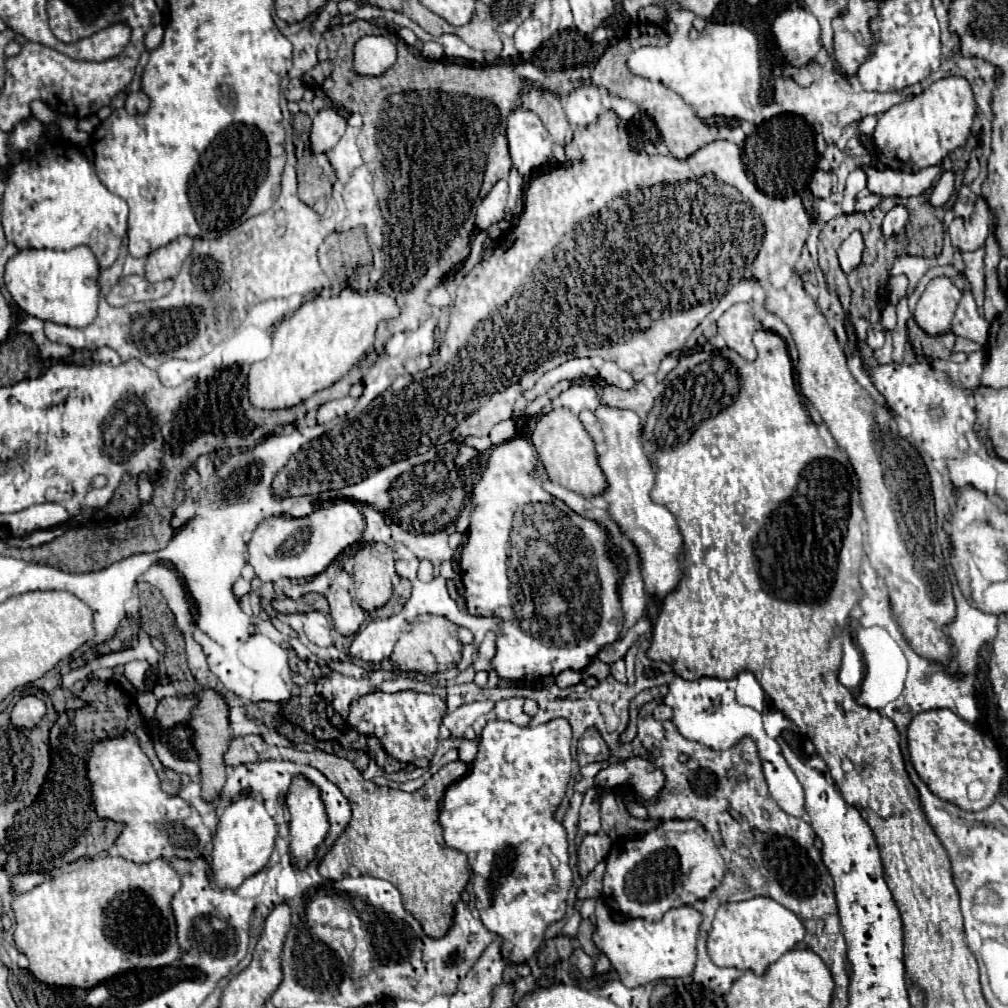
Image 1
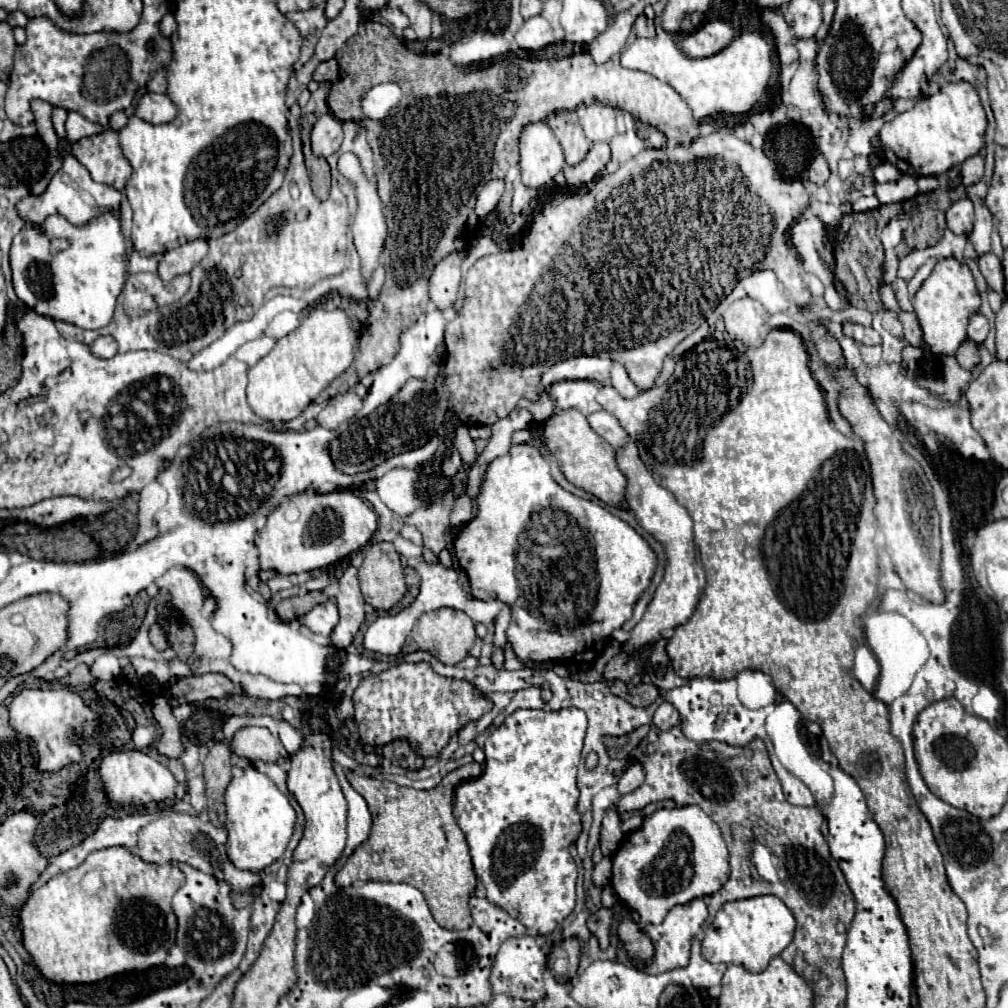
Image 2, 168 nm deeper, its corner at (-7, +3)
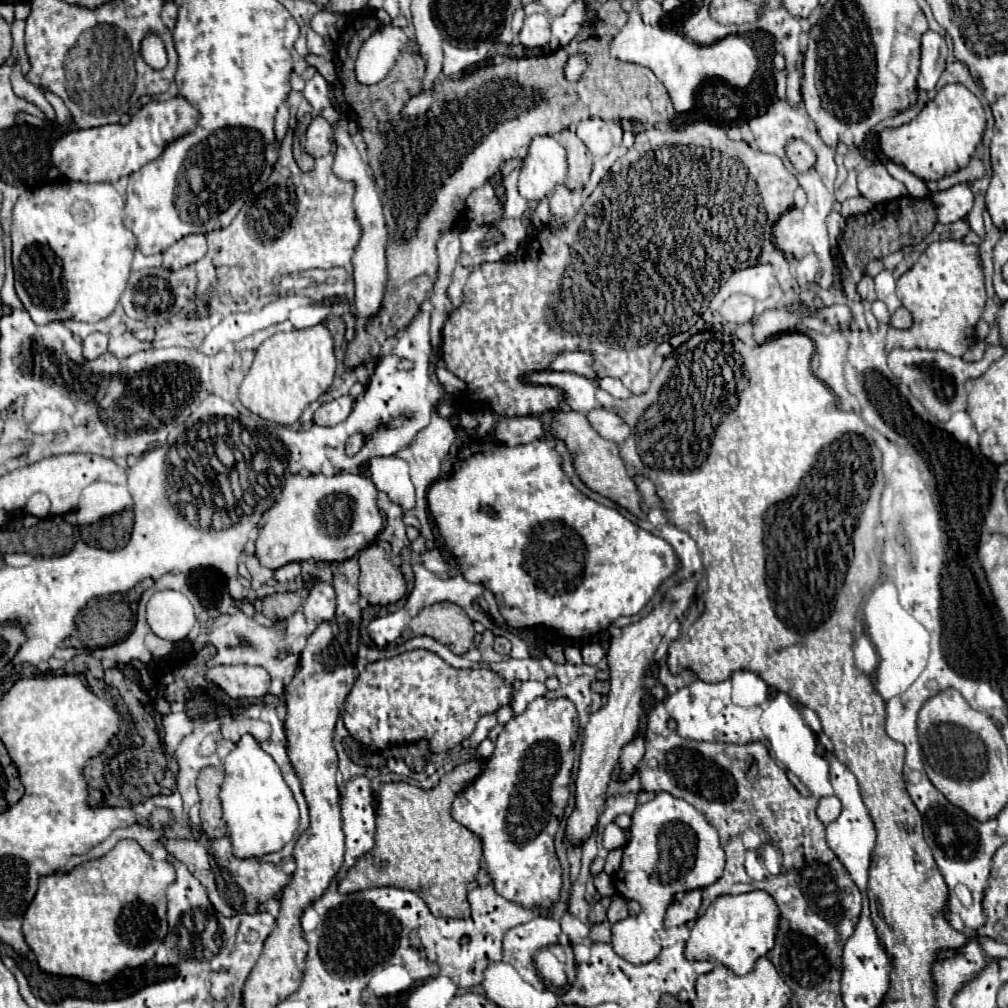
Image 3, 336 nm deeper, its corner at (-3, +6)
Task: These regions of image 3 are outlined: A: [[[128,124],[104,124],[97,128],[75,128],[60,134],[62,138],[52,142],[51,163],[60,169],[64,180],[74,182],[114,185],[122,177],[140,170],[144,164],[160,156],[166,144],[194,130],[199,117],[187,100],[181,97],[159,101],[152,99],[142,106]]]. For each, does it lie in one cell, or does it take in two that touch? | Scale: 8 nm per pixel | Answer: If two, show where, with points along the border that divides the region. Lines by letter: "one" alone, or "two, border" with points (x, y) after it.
A: one

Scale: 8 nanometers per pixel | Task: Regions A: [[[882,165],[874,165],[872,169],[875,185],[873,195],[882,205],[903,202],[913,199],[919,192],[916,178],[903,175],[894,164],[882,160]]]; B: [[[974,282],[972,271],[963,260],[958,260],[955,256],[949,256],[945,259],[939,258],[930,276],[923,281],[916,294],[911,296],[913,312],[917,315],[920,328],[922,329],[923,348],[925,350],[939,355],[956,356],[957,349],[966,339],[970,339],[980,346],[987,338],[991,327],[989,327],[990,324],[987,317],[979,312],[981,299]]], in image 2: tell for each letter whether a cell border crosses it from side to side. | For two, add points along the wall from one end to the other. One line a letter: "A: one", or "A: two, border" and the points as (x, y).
A: two, border (902, 173), (896, 180), (876, 183)
B: two, border (978, 312), (967, 324), (967, 338)

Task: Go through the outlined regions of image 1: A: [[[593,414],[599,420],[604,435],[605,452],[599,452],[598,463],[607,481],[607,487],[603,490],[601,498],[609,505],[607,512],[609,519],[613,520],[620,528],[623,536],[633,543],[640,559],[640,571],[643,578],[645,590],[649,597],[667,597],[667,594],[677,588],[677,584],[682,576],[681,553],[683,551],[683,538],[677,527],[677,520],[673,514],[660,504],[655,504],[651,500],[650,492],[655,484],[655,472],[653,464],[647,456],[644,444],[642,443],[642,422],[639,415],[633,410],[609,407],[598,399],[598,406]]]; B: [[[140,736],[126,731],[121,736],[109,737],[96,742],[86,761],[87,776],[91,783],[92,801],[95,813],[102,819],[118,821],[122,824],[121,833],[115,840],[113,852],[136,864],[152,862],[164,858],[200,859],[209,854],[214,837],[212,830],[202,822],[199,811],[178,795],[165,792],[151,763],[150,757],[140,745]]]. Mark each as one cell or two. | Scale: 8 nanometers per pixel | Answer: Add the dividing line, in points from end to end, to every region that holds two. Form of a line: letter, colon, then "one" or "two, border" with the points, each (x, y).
A: one
B: one

